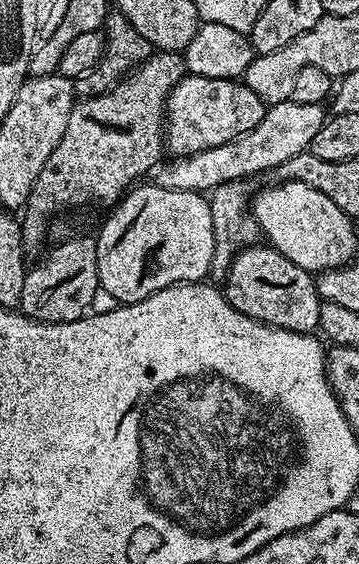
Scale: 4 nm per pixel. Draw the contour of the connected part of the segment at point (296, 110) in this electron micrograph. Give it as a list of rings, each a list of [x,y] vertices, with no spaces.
[[[290,98],[271,104],[265,110],[262,121],[258,121],[250,133],[242,133],[242,137],[226,141],[226,145],[218,145],[214,149],[169,158],[169,163],[161,162],[151,172],[151,182],[162,189],[210,193],[223,183],[247,180],[247,175],[260,175],[263,171],[275,172],[286,161],[290,161],[290,157],[298,157],[298,153],[311,148],[314,133],[322,129],[325,118],[324,103],[299,103]]]

